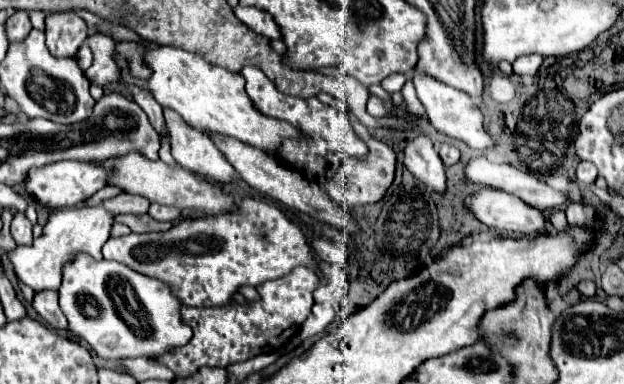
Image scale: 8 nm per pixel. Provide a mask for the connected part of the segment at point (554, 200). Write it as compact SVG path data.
M483 156L467 162L465 180L475 186L503 190L541 210L555 210L563 202L567 202L567 196L563 192L549 188L547 184L509 164L493 164Z

